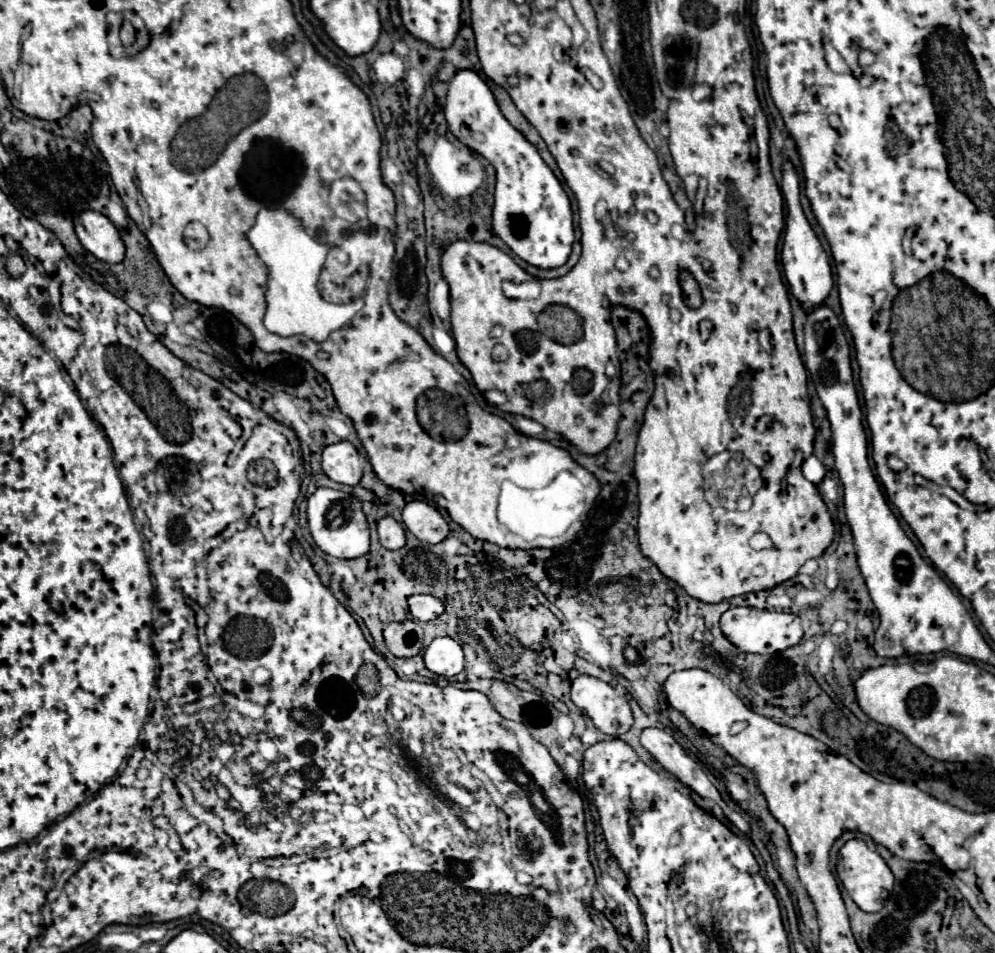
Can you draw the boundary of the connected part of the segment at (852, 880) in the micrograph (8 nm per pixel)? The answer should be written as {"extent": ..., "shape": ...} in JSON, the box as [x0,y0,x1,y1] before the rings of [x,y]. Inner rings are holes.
{"extent":[836,839,894,913],"shape":[[[852,839],[840,849],[836,871],[852,901],[866,913],[878,913],[894,889],[894,875],[886,861],[876,851],[870,851],[862,839]]]}

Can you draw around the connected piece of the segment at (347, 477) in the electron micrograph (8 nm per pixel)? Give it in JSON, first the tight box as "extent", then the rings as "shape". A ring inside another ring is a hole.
{"extent":[322,441,362,485],"shape":[[[348,441],[326,445],[322,453],[322,471],[336,483],[358,485],[362,479],[362,457]]]}

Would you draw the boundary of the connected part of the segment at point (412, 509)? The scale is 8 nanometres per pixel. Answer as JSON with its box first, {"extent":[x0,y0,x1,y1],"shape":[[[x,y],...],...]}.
{"extent":[402,501,450,543],"shape":[[[412,501],[404,507],[402,519],[406,529],[416,535],[420,541],[428,543],[440,543],[446,539],[450,528],[446,519],[440,515],[440,511],[424,501]]]}

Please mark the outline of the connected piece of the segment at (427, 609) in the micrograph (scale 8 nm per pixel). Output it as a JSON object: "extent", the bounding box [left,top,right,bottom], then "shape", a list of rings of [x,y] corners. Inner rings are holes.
{"extent":[408,595,444,621],"shape":[[[412,595],[408,597],[408,607],[414,621],[432,621],[444,613],[442,601],[432,595]]]}

